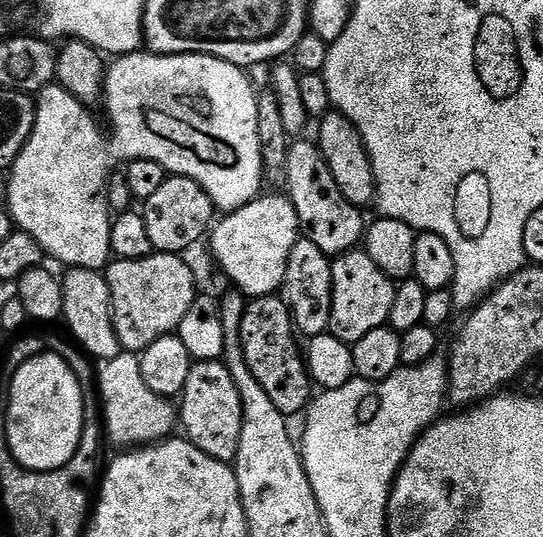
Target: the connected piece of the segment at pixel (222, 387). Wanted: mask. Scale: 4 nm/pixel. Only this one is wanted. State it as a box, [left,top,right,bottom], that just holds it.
[177,359,243,460]

